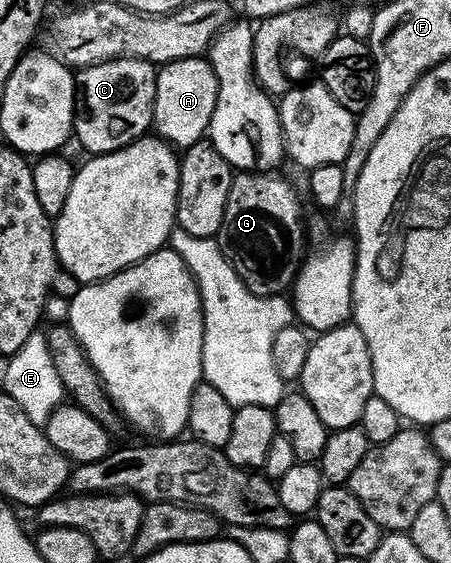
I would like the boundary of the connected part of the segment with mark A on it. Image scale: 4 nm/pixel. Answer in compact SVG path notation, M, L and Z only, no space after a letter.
M202 56L172 60L157 67L152 130L175 148L185 148L207 137L218 99L218 81L212 64Z

